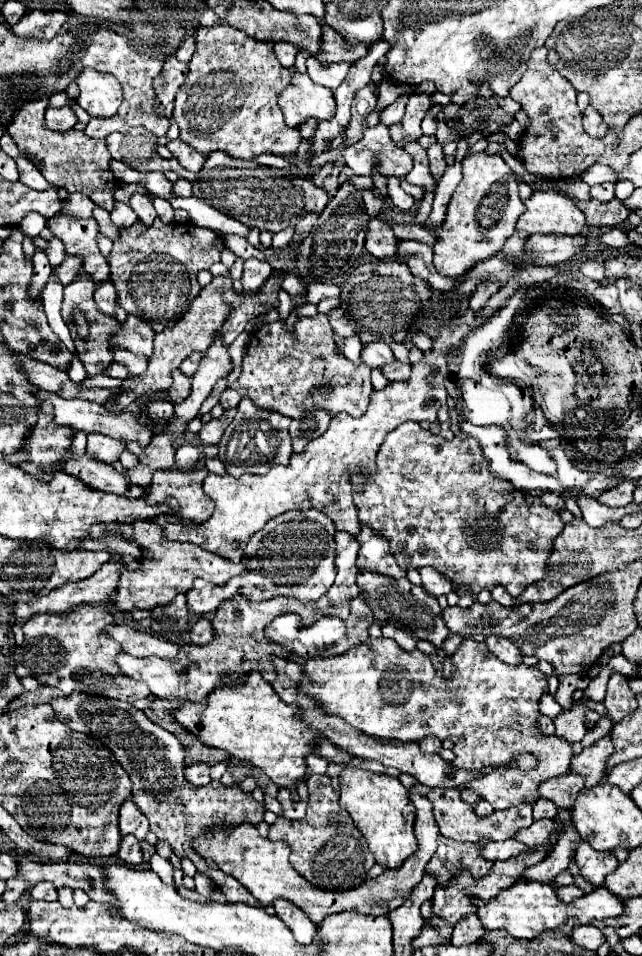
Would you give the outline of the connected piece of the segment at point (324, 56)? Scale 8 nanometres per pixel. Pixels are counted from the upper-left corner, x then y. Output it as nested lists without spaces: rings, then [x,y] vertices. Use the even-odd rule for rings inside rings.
[[[323,22],[323,46],[321,52],[315,56],[321,62],[357,62],[359,58],[363,58],[367,54],[367,46],[365,44],[347,44],[343,40],[343,36],[339,36],[339,32],[331,30],[325,22]]]

